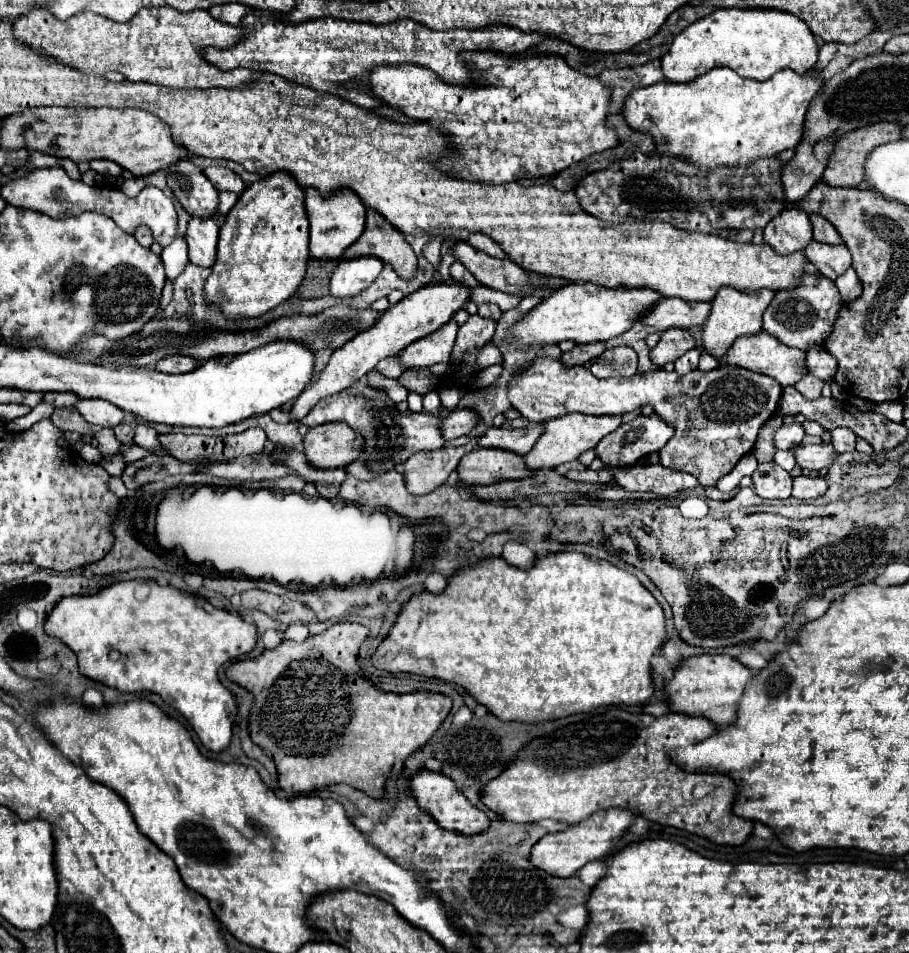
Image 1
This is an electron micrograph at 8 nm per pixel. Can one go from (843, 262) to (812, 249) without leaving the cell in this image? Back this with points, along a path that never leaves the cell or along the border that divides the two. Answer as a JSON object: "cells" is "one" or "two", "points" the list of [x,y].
{"cells":"one","points":[[835,254]]}

